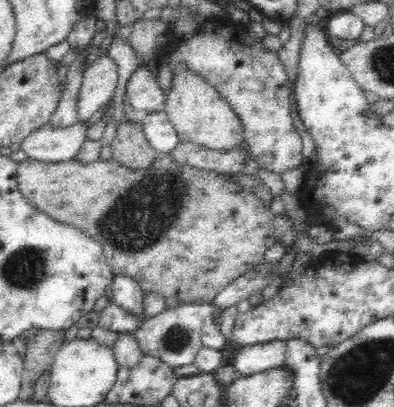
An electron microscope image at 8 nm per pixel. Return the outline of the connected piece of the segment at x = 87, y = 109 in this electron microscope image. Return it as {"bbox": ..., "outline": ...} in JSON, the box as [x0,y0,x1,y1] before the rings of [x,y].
{"bbox":[77,54,117,121],"outline":[[[108,54],[95,58],[85,68],[77,101],[81,121],[89,119],[111,101],[117,89],[117,70],[117,64]]]}

